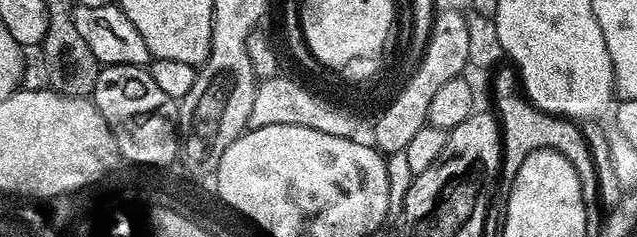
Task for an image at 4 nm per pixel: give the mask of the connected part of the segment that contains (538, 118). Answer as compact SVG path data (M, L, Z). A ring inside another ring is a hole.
M499 67L494 76L494 104L498 123L506 120L502 129L502 140L510 140L510 144L502 143L502 171L510 172L514 164L518 163L518 156L522 152L530 152L530 144L518 144L518 140L566 140L570 144L570 156L568 162L576 170L580 178L582 187L582 197L584 200L600 200L600 190L598 190L598 168L594 165L594 156L590 153L590 148L586 145L586 140L582 137L582 132L573 119L567 119L565 116L556 116L552 113L542 112L535 108L526 98L523 89L520 87L519 74L513 67Z

